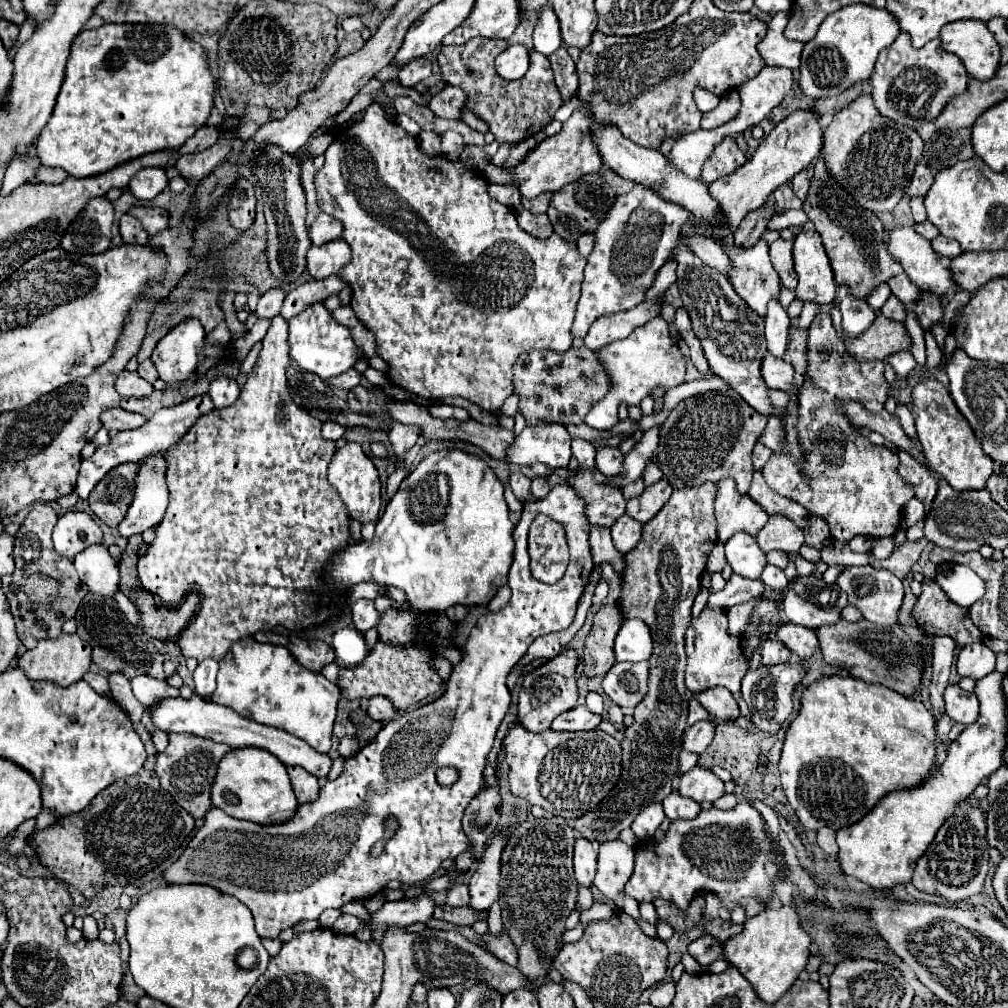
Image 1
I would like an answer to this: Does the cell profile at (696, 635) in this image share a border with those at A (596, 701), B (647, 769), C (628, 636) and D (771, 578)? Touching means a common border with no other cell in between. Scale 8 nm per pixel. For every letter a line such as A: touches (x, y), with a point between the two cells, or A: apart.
A: apart
B: touches (686, 658)
C: apart
D: apart

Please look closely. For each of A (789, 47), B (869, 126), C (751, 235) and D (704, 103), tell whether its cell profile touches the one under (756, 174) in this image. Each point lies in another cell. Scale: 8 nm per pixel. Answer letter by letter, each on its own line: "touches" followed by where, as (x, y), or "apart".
A: apart
B: touches (822, 141)
C: touches (747, 214)
D: apart

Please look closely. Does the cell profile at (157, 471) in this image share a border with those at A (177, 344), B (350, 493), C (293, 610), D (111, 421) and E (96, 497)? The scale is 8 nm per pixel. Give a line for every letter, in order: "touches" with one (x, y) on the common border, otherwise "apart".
A: apart
B: apart
C: touches (167, 487)
D: apart
E: touches (131, 496)

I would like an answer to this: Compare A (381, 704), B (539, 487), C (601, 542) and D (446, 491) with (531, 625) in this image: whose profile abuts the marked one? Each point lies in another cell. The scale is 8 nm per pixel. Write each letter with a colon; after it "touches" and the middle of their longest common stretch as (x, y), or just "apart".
A: touches (391, 718)
B: touches (544, 495)
C: touches (590, 549)
D: touches (513, 555)

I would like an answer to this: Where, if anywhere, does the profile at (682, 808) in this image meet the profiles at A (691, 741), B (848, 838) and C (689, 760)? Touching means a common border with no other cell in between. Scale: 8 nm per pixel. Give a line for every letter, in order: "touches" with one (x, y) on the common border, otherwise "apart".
A: apart
B: apart
C: apart

